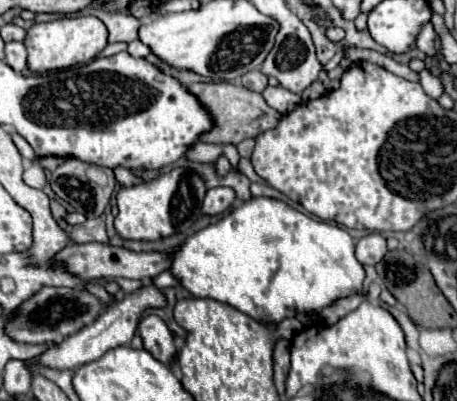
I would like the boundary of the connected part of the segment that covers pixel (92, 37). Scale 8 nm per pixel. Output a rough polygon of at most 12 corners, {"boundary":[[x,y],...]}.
{"boundary":[[94,17],[34,23],[28,69],[90,63],[108,43]]}

